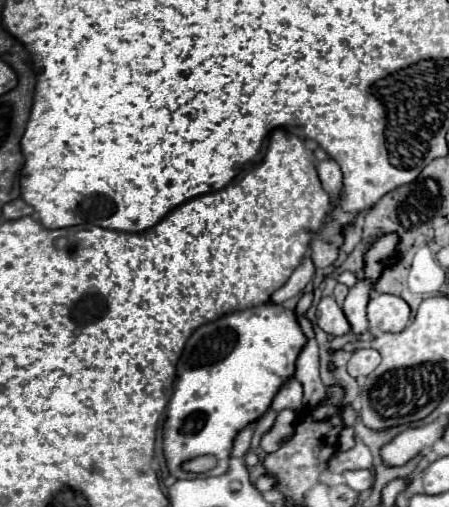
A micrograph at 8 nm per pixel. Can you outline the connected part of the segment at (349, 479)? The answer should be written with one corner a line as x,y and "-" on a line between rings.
345,471
345,483
355,491
367,491
373,487
373,473
371,471

